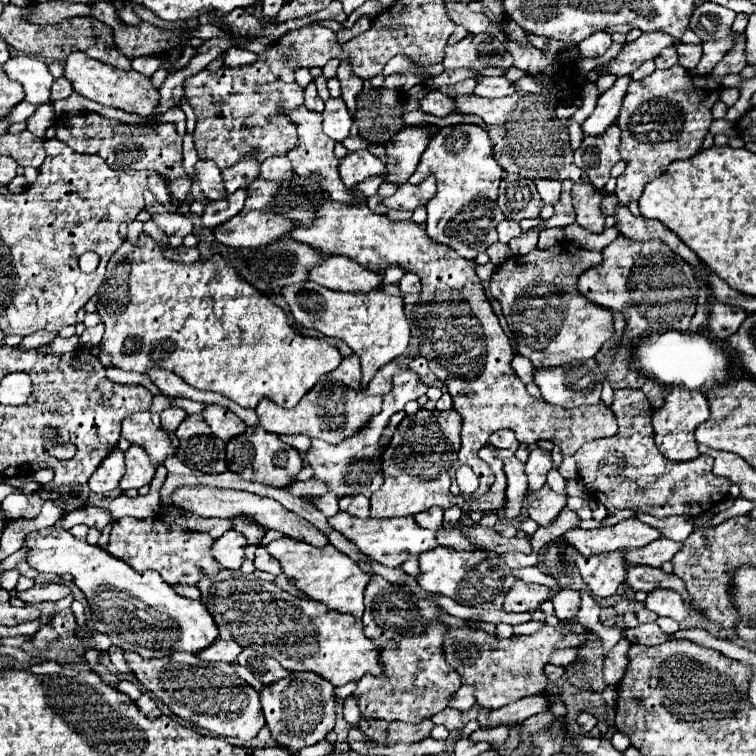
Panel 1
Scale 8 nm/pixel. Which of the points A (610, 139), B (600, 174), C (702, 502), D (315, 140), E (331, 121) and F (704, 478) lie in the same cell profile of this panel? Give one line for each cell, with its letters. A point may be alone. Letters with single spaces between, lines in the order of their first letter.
A B
C F
D
E

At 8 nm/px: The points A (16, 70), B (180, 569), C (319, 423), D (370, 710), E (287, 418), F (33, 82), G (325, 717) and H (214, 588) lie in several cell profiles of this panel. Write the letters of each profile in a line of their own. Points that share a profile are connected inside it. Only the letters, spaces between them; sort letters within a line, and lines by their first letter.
A F
B
C E
D
G
H

